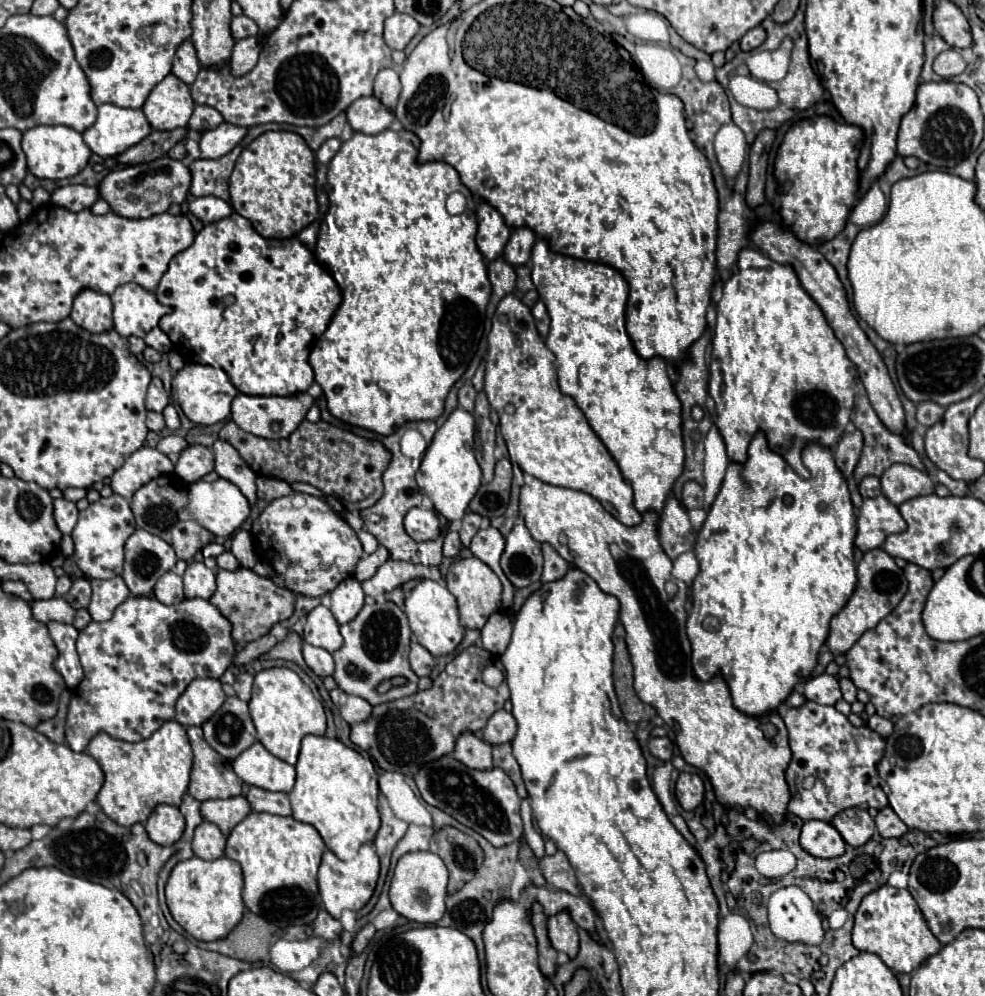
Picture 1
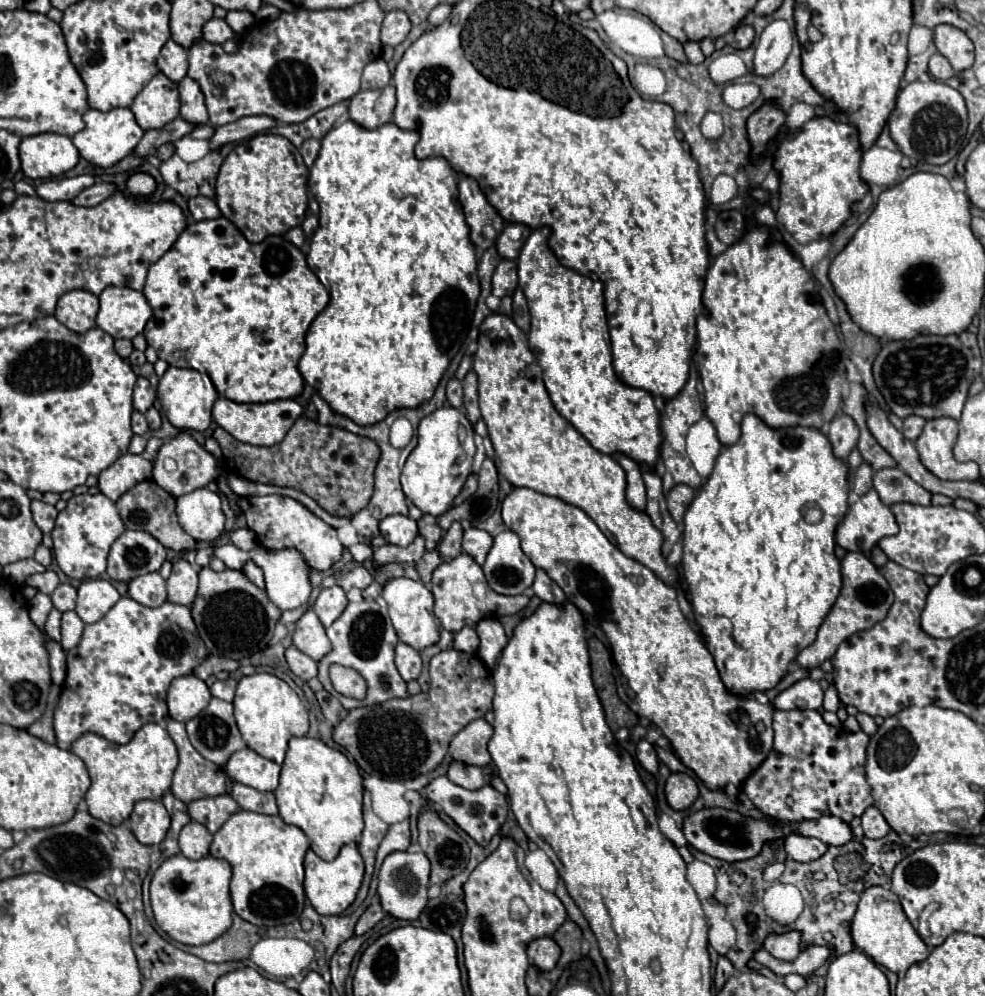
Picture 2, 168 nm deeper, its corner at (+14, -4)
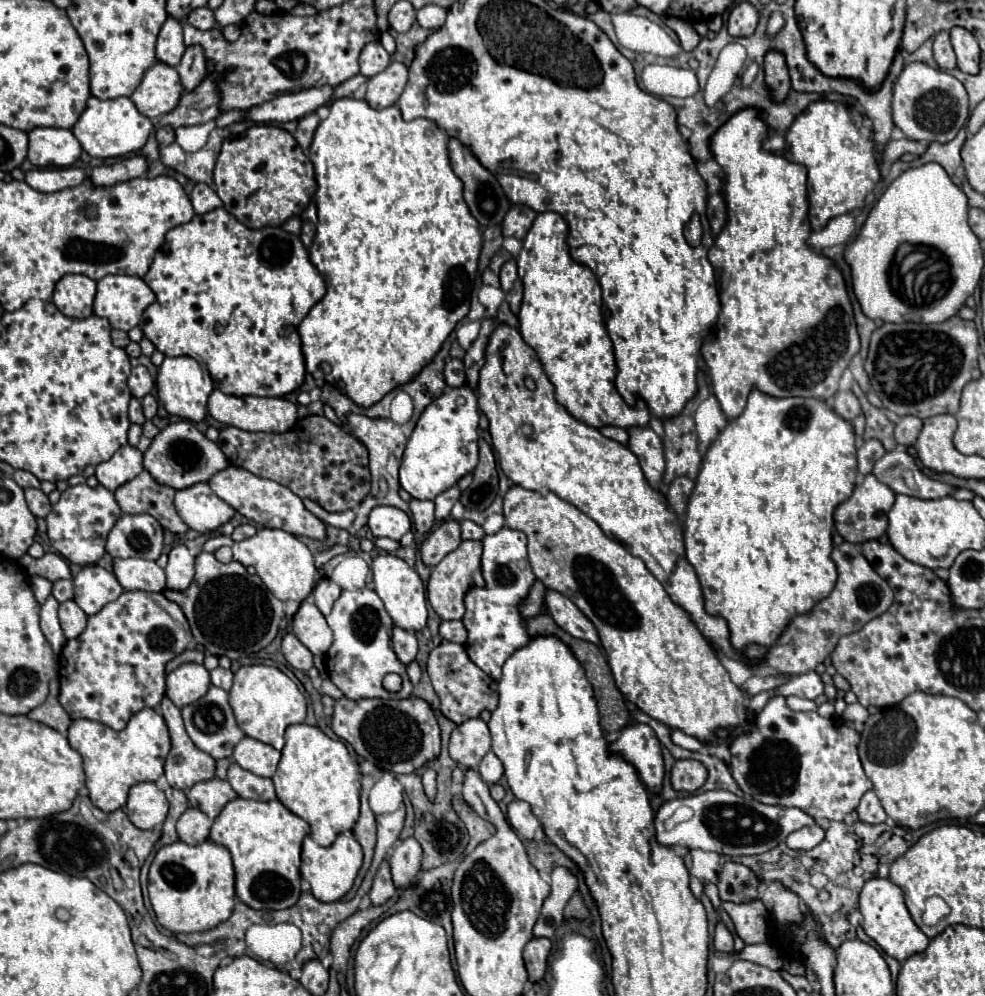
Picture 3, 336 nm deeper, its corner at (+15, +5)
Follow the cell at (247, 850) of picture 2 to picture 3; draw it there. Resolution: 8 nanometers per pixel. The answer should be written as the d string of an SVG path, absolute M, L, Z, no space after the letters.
M236 797L216 817L210 839L232 853L236 897L252 909L276 911L296 905L300 897L300 849L308 831L310 825L288 811L278 799L260 803Z

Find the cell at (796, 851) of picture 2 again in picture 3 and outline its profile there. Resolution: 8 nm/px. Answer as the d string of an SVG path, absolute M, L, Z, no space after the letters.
M812 825L812 827L802 827L794 833L790 833L786 837L786 845L796 851L808 851L808 849L814 849L816 845L820 845L822 839L824 839L824 829L820 825Z

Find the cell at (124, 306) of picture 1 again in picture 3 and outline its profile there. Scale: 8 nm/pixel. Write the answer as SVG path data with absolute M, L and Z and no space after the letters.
M106 275L98 281L94 315L108 319L112 329L130 331L154 299L152 289L140 277Z

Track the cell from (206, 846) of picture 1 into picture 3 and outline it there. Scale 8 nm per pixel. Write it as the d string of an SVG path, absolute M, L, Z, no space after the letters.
M190 807L178 819L176 831L180 835L180 841L184 841L188 845L198 845L198 843L204 843L208 839L210 827L212 827L212 821L200 809Z

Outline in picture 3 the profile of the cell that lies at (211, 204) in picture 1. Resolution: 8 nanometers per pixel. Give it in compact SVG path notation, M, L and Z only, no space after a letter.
M196 183L194 185L194 189L192 189L192 195L190 195L190 201L192 201L192 205L194 205L194 211L196 213L208 213L208 211L212 211L212 209L218 209L218 207L222 207L222 201L220 201L220 197L216 195L216 191L210 187L210 185L206 185L206 183Z

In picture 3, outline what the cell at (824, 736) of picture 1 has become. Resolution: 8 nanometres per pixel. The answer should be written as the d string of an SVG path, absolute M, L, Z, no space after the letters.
M772 697L758 713L756 729L750 735L740 735L732 741L730 771L740 789L760 803L798 807L812 815L816 821L844 821L844 817L858 807L862 795L872 789L872 783L858 759L858 743L860 733L848 727L844 719L824 719L816 711L792 711L784 697Z

